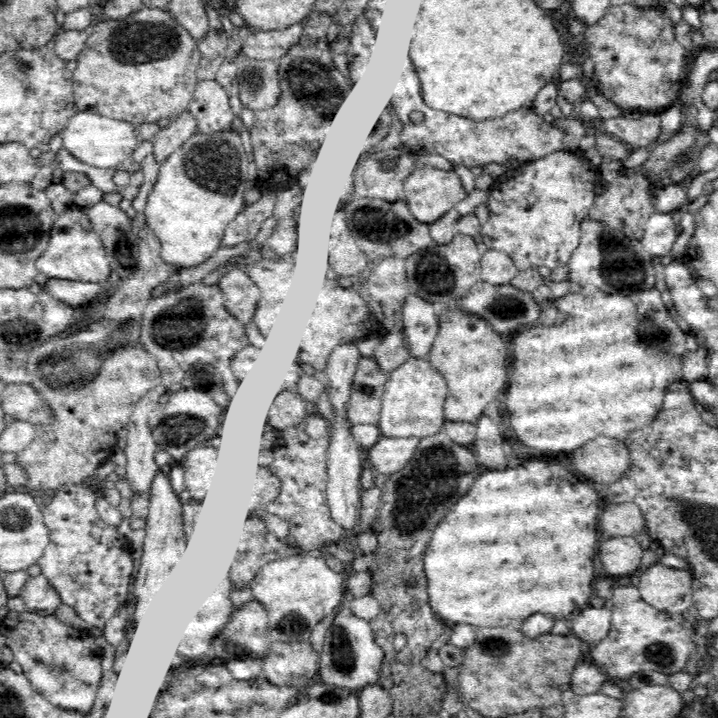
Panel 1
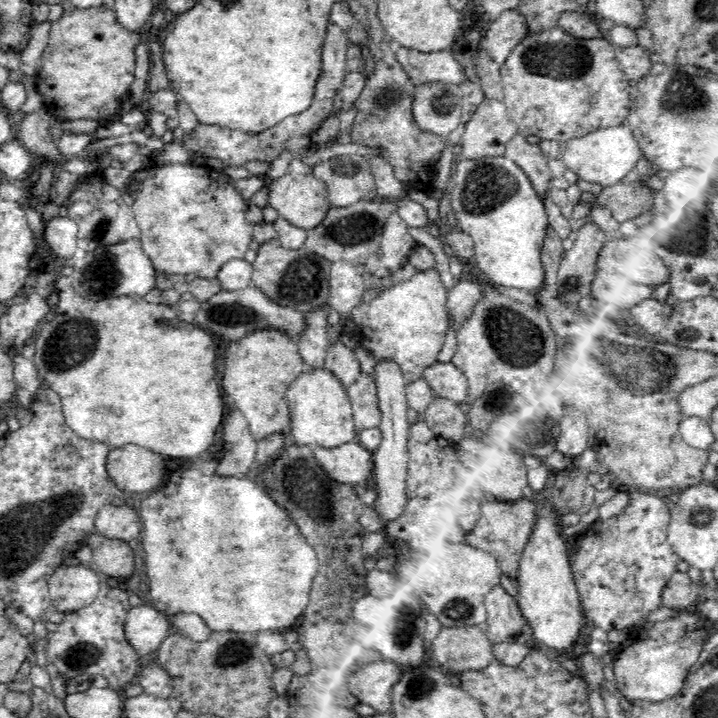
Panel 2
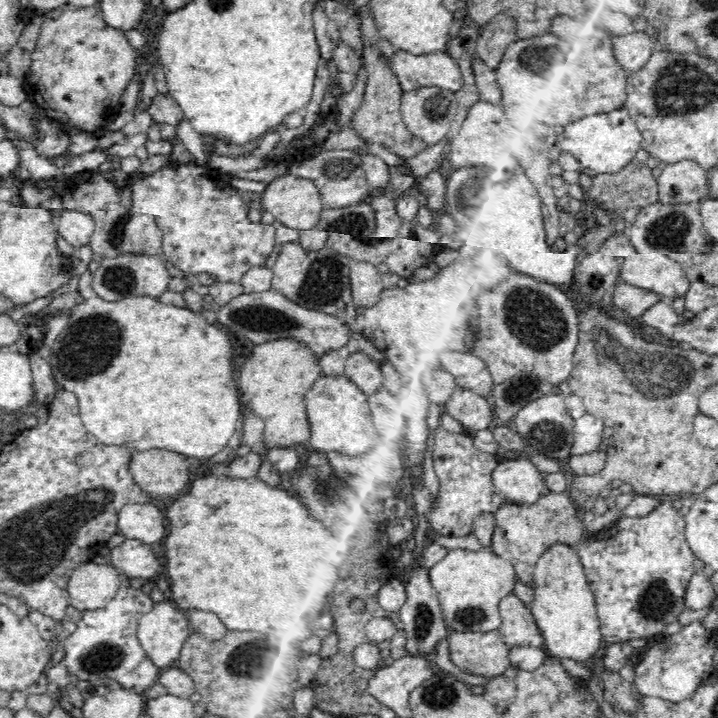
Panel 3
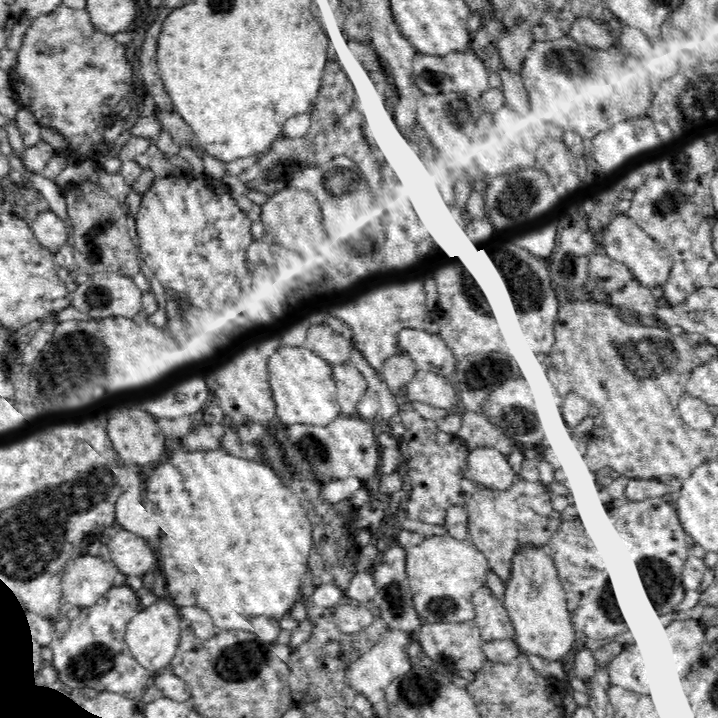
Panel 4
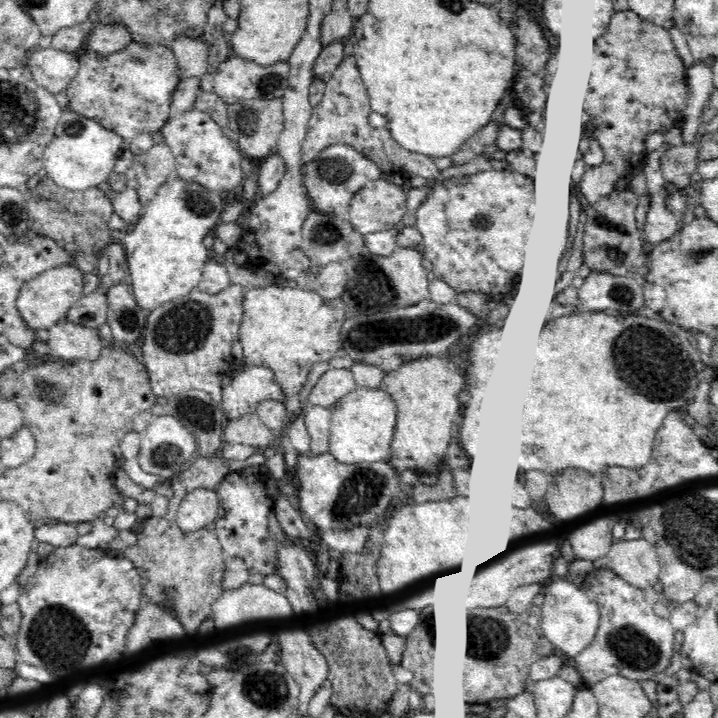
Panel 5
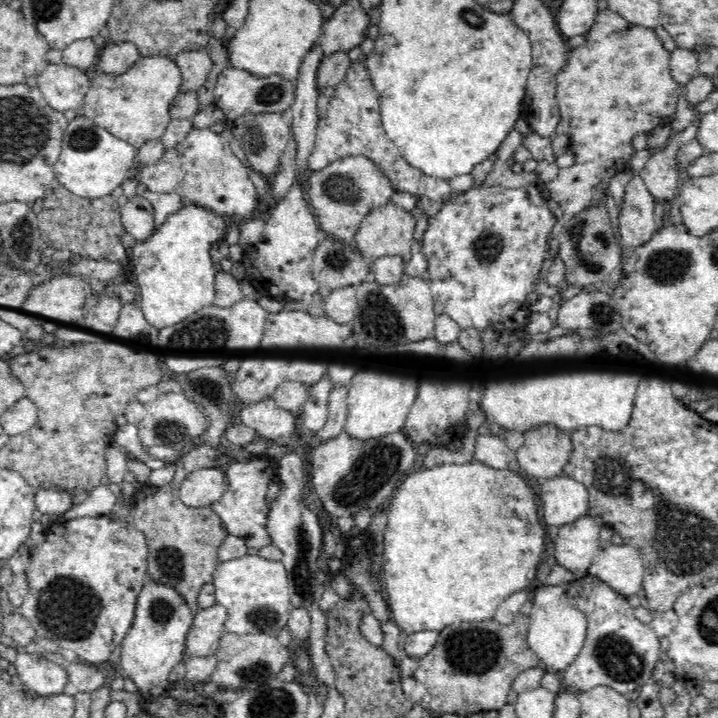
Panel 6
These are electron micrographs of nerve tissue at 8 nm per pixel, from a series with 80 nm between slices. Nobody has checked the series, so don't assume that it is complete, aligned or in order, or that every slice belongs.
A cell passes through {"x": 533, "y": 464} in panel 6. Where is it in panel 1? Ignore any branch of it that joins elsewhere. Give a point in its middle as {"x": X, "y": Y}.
{"x": 600, "y": 461}

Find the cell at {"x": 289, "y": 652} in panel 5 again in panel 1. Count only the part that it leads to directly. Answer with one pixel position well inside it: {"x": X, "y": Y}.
{"x": 375, "y": 705}

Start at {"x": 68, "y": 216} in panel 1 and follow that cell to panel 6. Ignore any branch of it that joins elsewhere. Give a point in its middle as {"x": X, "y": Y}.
{"x": 52, "y": 308}

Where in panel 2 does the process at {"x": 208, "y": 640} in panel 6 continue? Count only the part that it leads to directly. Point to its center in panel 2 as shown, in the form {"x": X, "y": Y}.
{"x": 505, "y": 623}

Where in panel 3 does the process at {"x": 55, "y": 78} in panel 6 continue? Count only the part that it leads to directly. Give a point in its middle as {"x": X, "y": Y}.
{"x": 632, "y": 51}

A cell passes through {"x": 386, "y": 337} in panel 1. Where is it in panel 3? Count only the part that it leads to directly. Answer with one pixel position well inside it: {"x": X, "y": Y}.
{"x": 366, "y": 374}

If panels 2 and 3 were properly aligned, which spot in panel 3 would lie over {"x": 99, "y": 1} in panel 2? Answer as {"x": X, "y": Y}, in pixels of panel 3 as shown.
{"x": 87, "y": 0}

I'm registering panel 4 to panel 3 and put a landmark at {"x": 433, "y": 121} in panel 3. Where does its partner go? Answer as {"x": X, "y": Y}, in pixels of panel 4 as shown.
{"x": 451, "y": 120}

